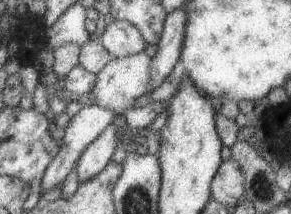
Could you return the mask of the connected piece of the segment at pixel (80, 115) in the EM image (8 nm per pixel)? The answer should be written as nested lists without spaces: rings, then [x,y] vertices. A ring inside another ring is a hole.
[[[84,105],[67,122],[63,136],[63,145],[58,155],[45,168],[41,178],[41,195],[50,188],[56,188],[66,175],[74,170],[82,151],[108,125],[112,124],[114,114],[98,105]]]

